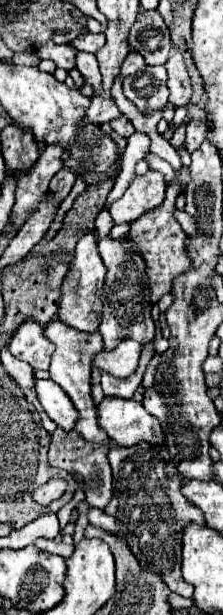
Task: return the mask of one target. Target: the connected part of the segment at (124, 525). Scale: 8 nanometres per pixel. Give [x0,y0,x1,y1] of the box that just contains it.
[103,443,205,597]

